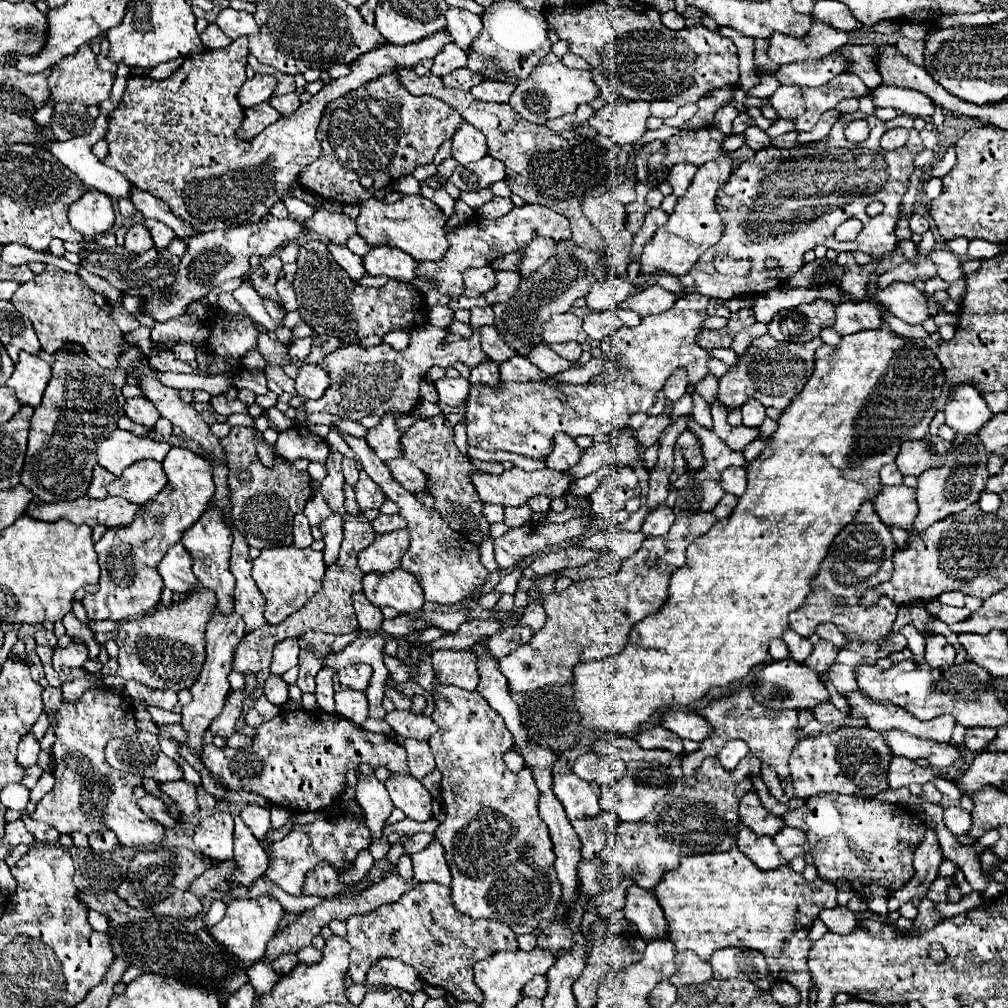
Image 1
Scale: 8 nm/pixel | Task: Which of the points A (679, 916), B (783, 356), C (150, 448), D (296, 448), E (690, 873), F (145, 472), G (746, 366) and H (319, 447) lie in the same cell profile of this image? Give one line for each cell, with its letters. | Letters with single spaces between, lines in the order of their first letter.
A E
B G
C
D H
F

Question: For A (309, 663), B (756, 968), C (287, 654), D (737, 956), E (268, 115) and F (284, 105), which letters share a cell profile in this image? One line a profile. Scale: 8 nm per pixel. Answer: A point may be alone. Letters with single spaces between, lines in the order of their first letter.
A
B D
C
E
F

